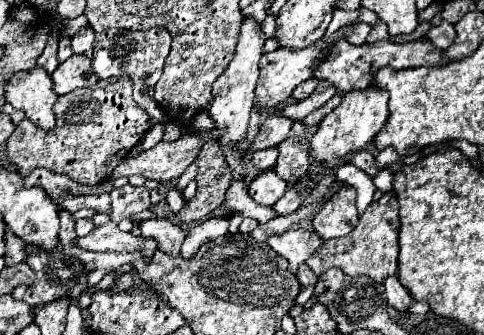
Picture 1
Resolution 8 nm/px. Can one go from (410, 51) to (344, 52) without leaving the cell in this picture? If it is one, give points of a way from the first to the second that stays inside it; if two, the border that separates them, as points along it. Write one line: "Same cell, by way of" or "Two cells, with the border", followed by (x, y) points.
Same cell, by way of (377, 51)

